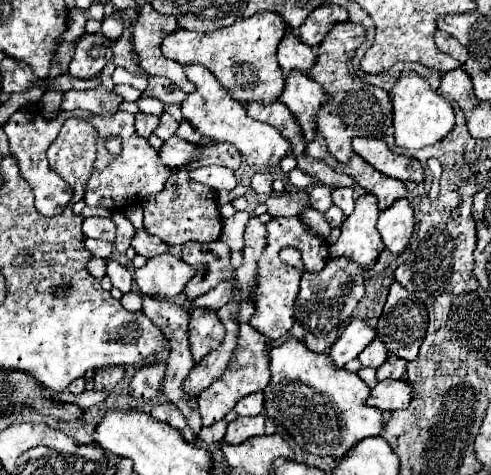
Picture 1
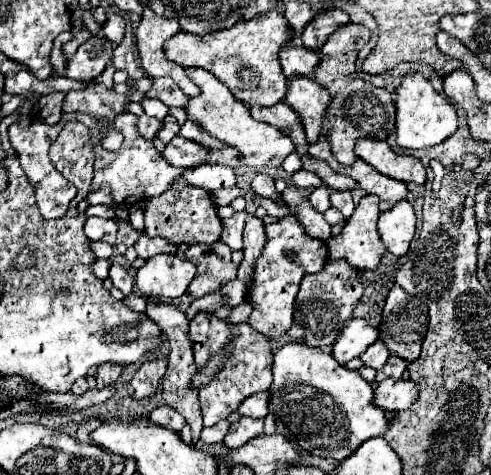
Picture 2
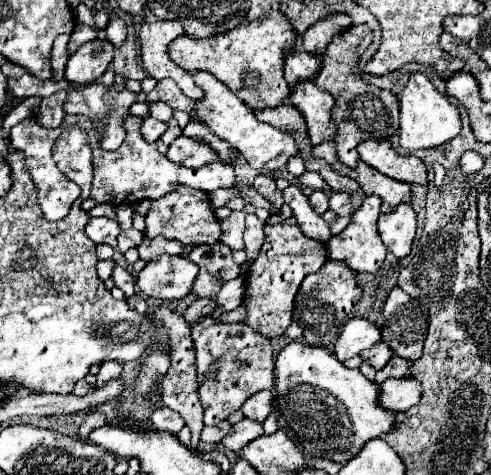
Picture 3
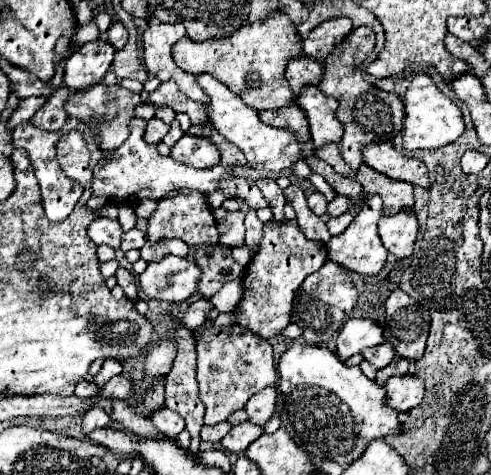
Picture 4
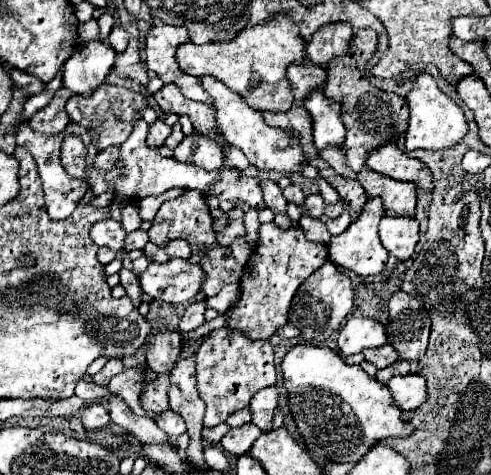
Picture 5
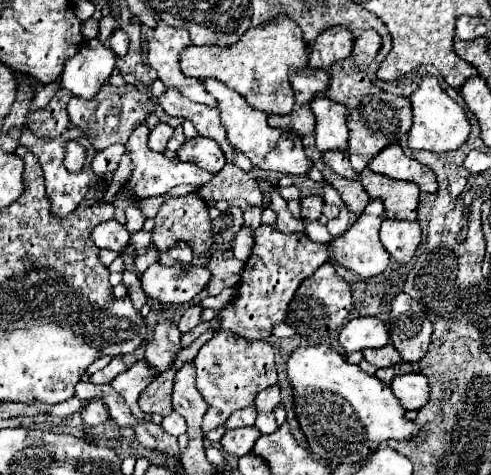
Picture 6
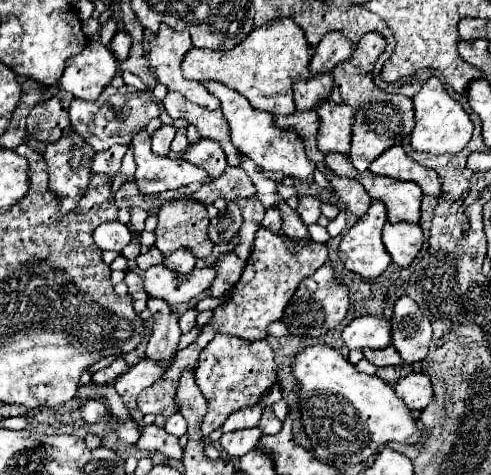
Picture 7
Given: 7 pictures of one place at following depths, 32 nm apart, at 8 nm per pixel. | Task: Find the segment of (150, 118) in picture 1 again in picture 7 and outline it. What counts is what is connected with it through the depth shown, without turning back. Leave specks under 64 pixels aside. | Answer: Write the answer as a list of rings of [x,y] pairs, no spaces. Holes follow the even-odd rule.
[[[162,124],[154,134],[152,134],[152,150],[160,156],[166,156],[170,152],[170,142],[176,134],[176,128]]]

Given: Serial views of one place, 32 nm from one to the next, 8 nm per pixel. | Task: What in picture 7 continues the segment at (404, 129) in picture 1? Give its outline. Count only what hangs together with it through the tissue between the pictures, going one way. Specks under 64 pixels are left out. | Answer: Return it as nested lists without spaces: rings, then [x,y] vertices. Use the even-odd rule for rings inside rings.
[[[430,76],[420,92],[412,98],[414,102],[414,116],[416,116],[416,126],[410,134],[410,146],[418,152],[430,152],[430,154],[454,154],[460,152],[470,136],[472,136],[472,122],[468,118],[468,114],[464,112],[464,108],[448,96],[448,92],[444,90],[442,82],[436,76]]]

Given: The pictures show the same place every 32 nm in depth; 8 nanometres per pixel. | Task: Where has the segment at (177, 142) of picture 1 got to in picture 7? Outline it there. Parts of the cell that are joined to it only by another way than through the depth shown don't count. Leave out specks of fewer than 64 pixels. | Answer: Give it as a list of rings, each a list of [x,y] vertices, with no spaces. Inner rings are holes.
[[[200,138],[198,142],[188,144],[188,148],[182,152],[182,160],[188,160],[188,162],[204,168],[212,178],[220,176],[228,166],[220,144],[216,140],[208,140],[208,138]]]

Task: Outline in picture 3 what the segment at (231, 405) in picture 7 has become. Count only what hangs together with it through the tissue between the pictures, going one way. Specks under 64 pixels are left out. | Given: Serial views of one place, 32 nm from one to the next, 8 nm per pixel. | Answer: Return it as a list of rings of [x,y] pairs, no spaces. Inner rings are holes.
[[[212,316],[200,318],[192,326],[196,348],[196,366],[200,380],[200,402],[204,406],[204,426],[214,426],[236,412],[252,394],[272,388],[274,384],[274,352],[270,340],[260,332],[252,332],[248,324],[224,324]]]

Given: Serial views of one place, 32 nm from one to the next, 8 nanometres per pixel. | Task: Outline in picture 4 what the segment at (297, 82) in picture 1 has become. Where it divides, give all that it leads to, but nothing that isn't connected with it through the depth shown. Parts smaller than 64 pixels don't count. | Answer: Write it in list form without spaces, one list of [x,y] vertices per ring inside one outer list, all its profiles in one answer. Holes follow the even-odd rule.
[[[308,84],[294,98],[294,104],[298,104],[306,112],[306,118],[308,118],[308,124],[310,124],[312,144],[316,148],[328,144],[328,142],[340,140],[342,126],[334,118],[338,102],[332,96],[326,96],[322,90]]]

